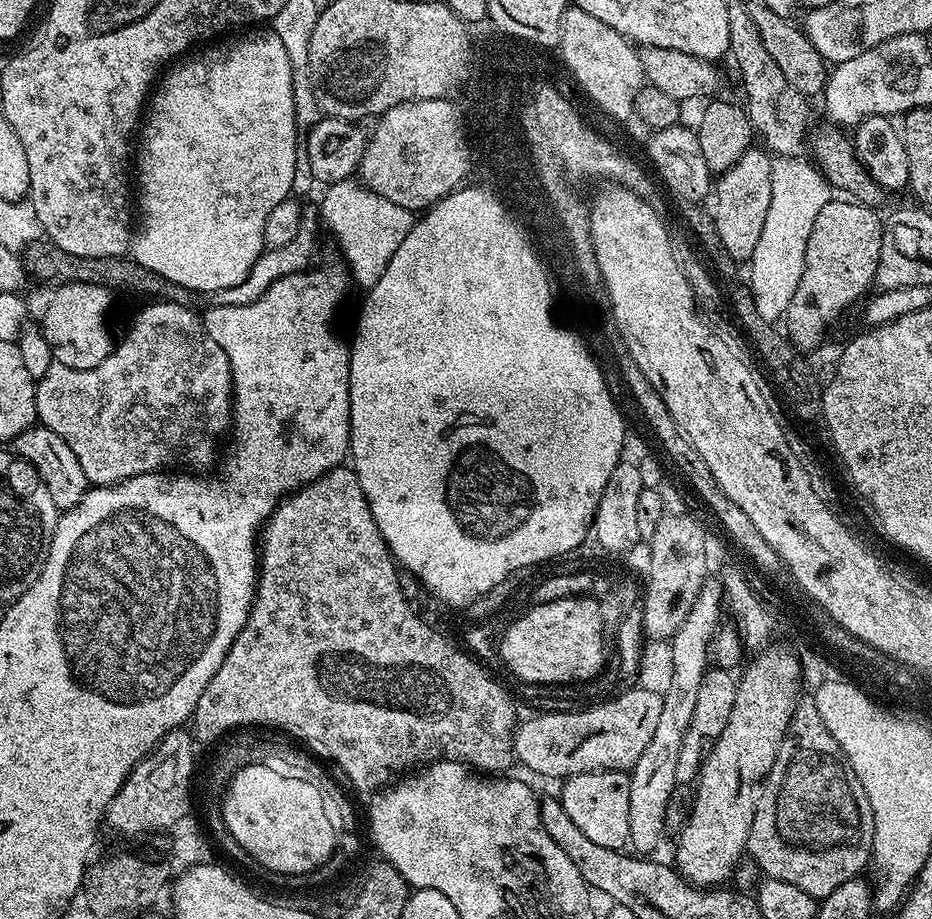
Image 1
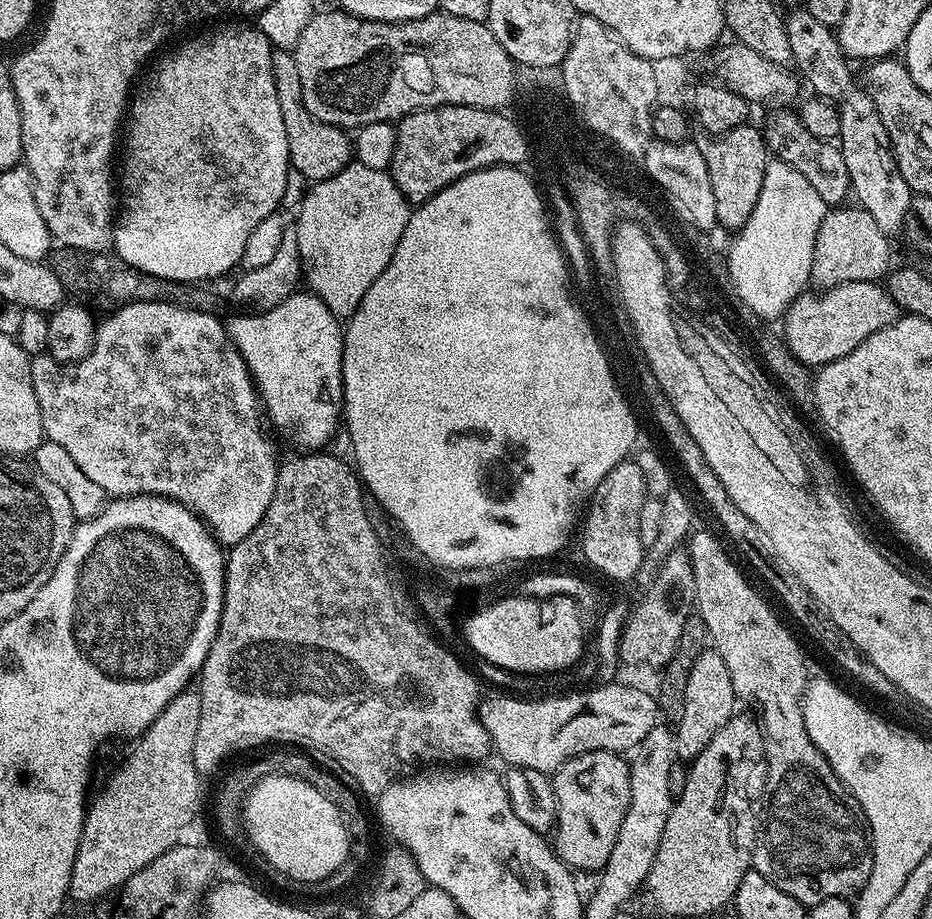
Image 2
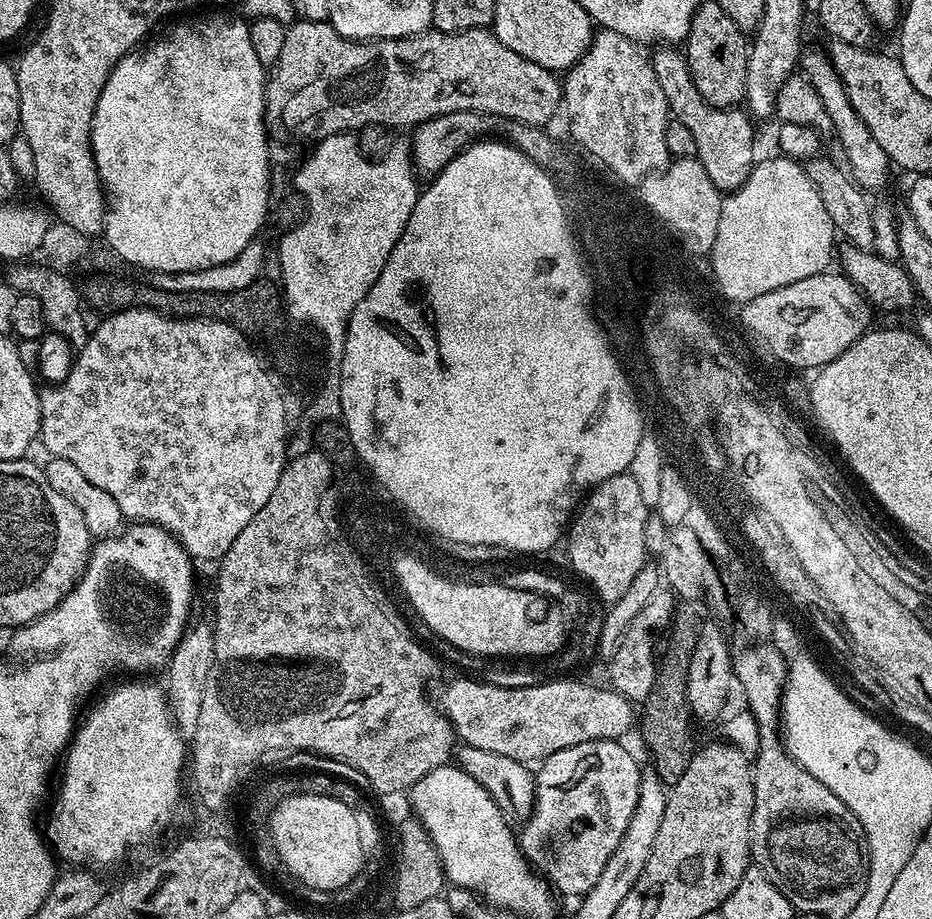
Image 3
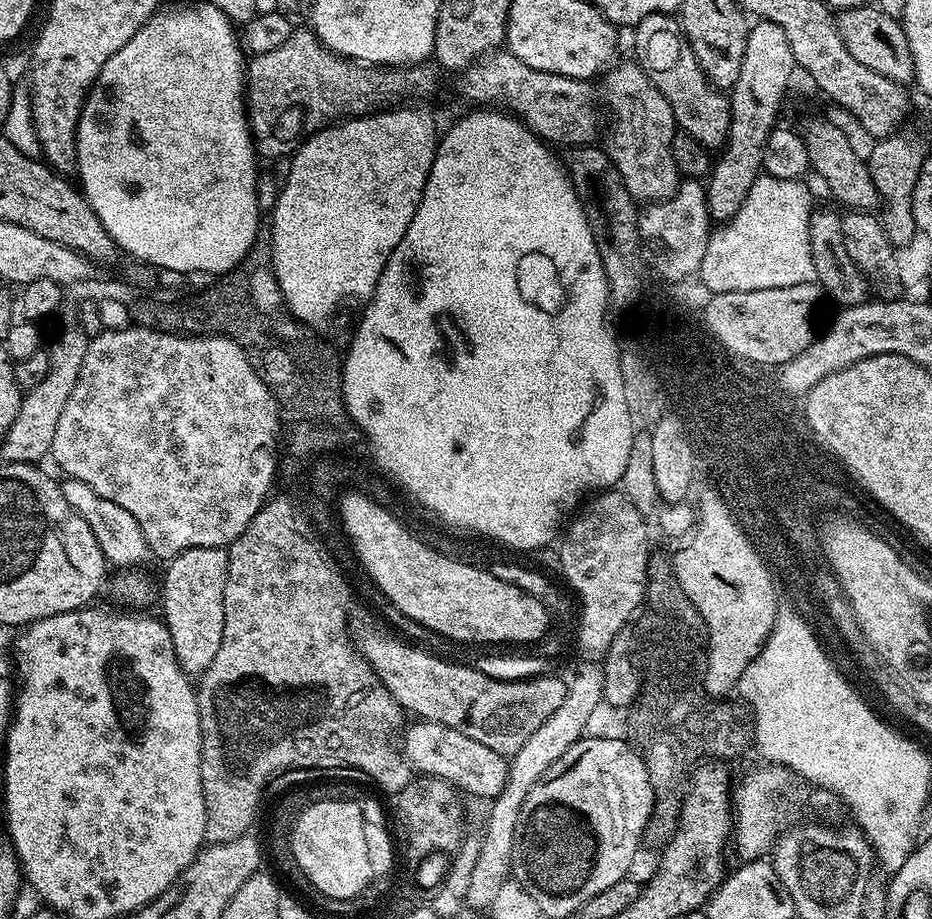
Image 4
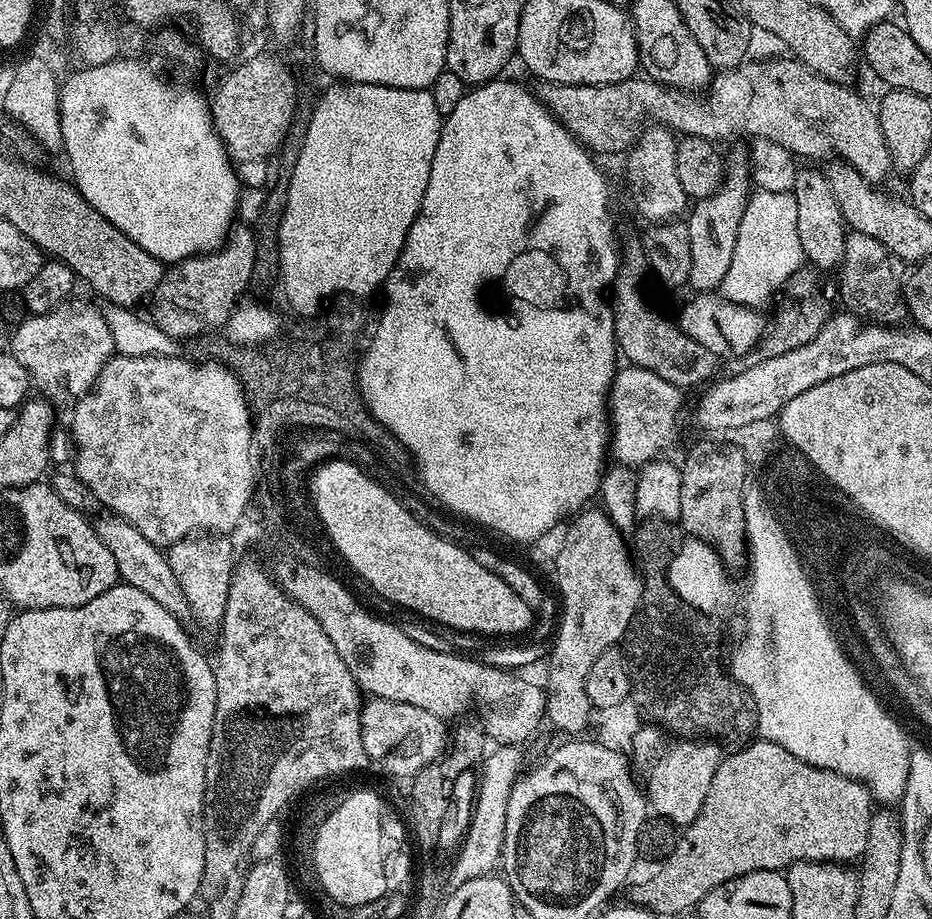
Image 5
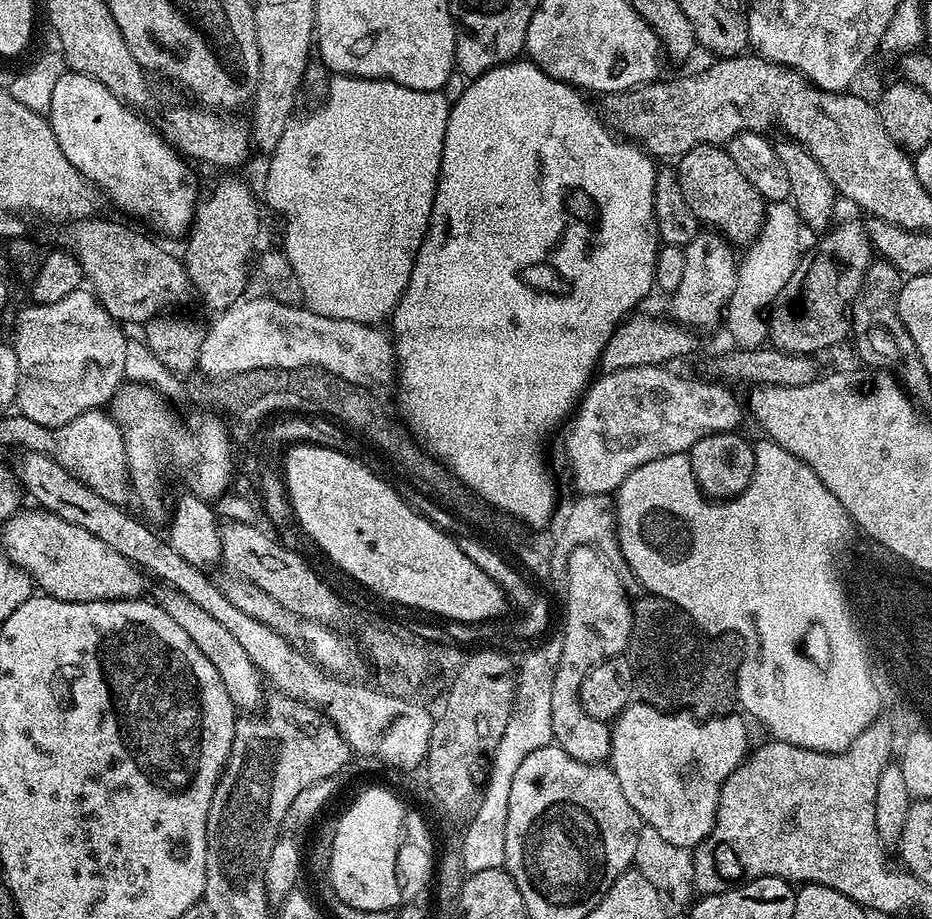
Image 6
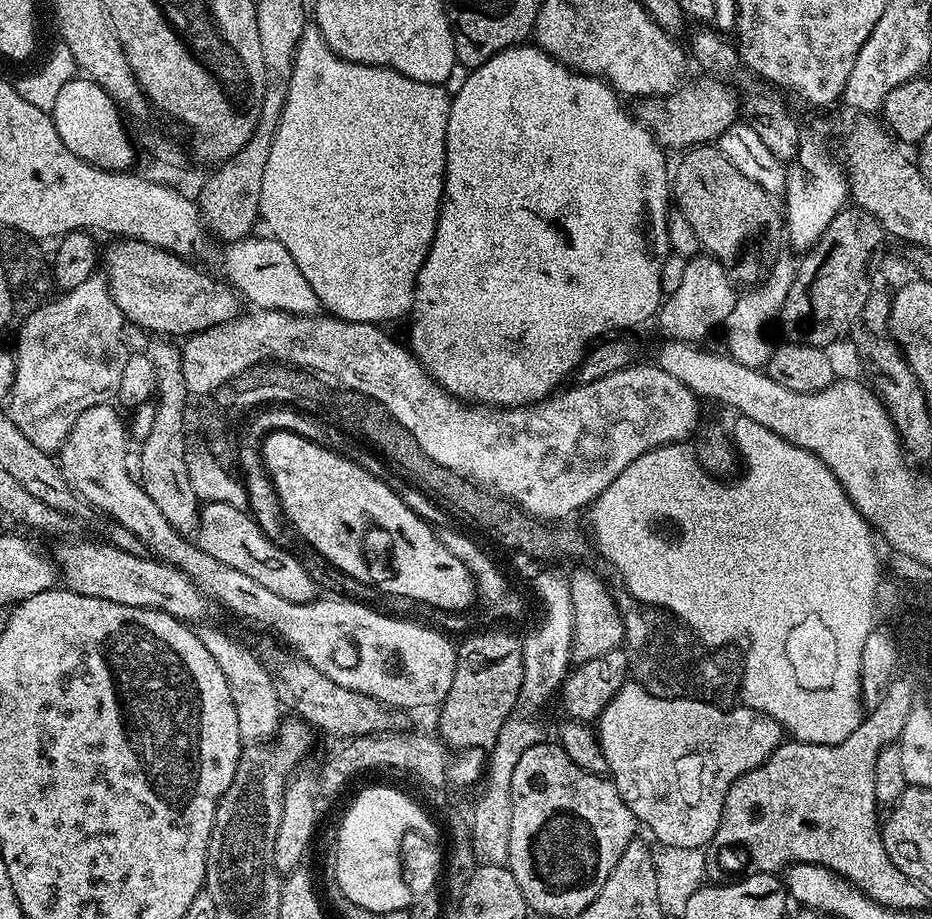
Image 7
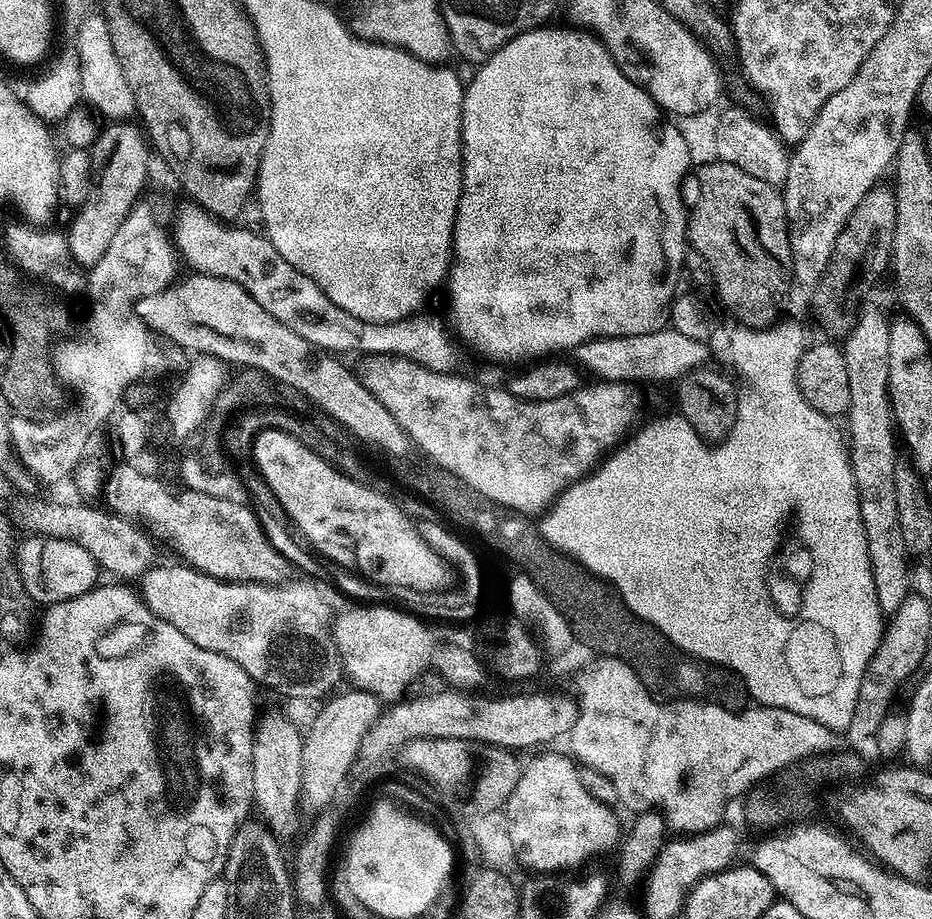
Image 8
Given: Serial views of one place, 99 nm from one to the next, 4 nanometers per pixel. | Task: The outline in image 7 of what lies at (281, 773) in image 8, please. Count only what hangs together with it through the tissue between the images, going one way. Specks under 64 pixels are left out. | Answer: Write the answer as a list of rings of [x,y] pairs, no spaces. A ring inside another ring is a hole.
[[[220,628],[199,629],[198,635],[210,658],[218,662],[218,670],[226,674],[226,686],[230,686],[230,698],[234,698],[234,710],[238,714],[238,734],[241,741],[248,746],[259,746],[271,741],[280,731],[282,723],[282,705],[271,671],[265,665],[263,668],[258,657]]]

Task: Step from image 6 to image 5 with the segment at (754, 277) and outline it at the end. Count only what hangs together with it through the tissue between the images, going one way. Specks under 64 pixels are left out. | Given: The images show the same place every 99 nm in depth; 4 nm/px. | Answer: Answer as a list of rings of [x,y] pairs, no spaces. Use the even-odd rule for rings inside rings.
[[[756,190],[742,214],[738,242],[734,242],[734,258],[730,258],[730,270],[726,270],[719,291],[730,302],[760,310],[805,264],[802,242],[798,242],[798,202],[794,202],[791,192]]]

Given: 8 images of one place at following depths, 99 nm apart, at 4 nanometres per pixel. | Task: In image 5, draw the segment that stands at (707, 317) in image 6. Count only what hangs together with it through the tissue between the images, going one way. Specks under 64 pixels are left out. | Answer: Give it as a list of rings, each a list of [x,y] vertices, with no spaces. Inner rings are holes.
[[[736,148],[732,152],[732,157],[727,157],[720,189],[691,205],[686,216],[690,238],[688,284],[696,287],[697,293],[716,292],[722,278],[726,278],[726,270],[730,270],[730,258],[734,258],[734,242],[738,242],[738,226],[742,222],[742,214],[753,191],[752,172],[748,169],[745,149]]]

